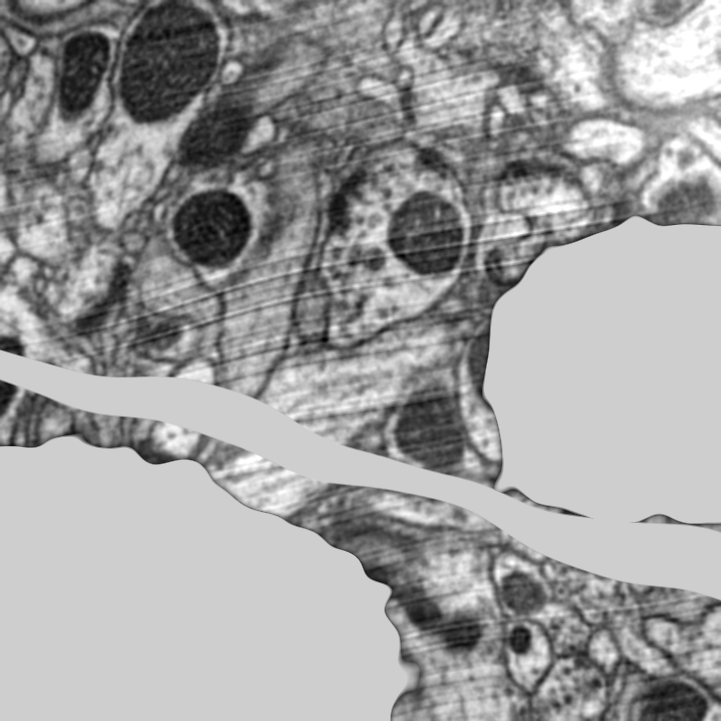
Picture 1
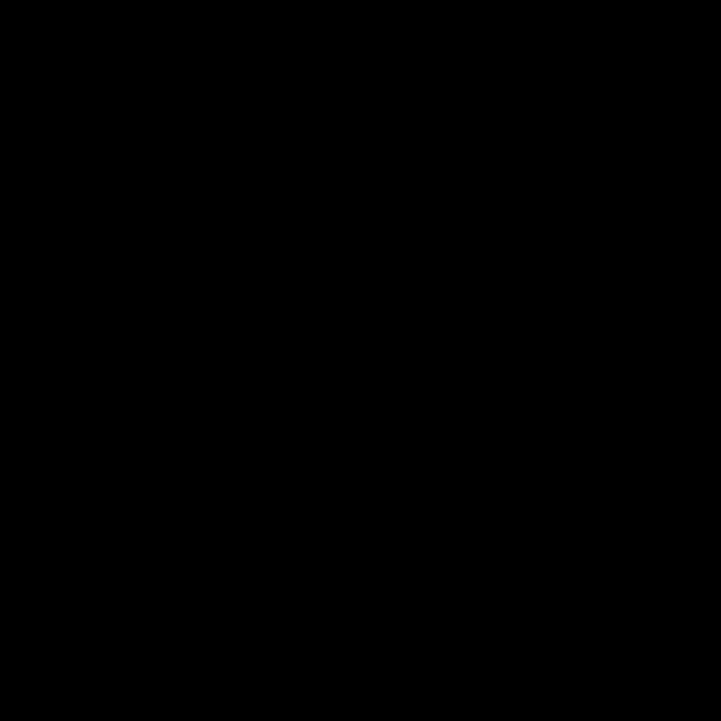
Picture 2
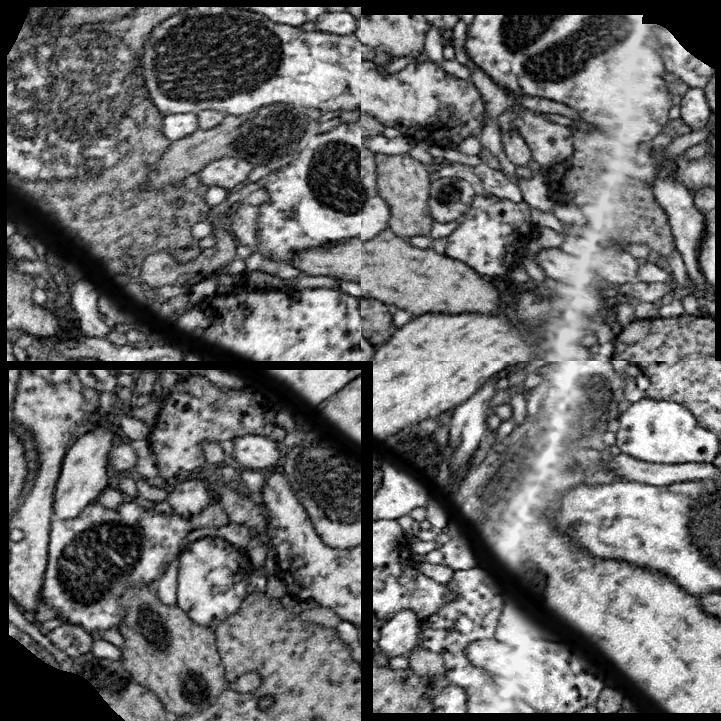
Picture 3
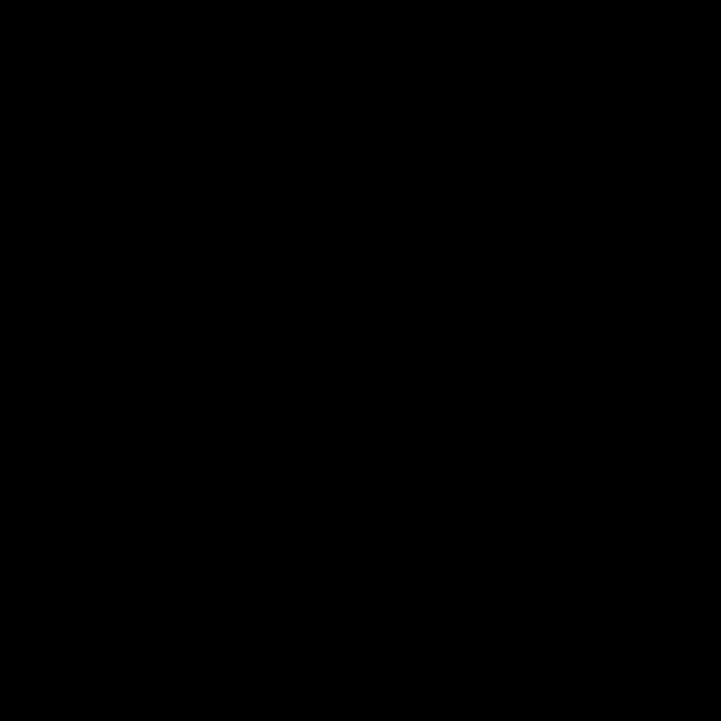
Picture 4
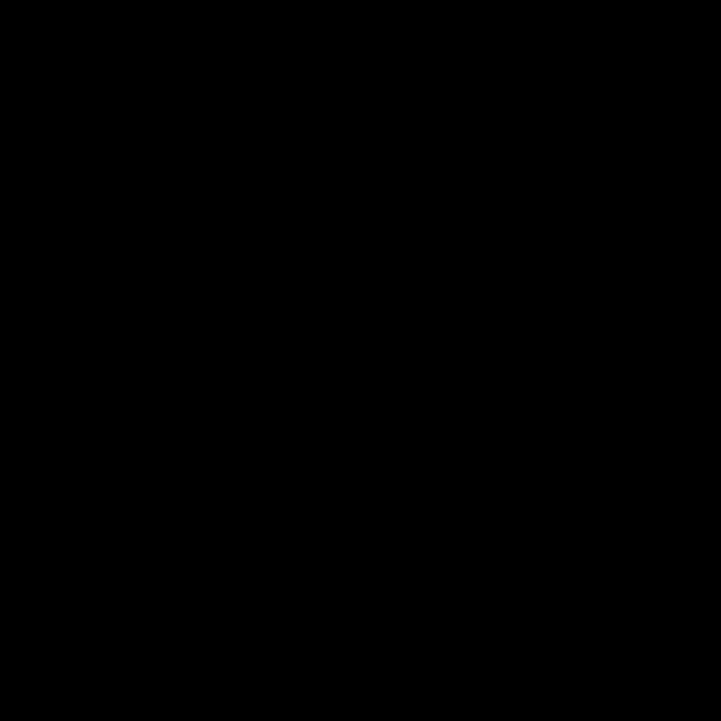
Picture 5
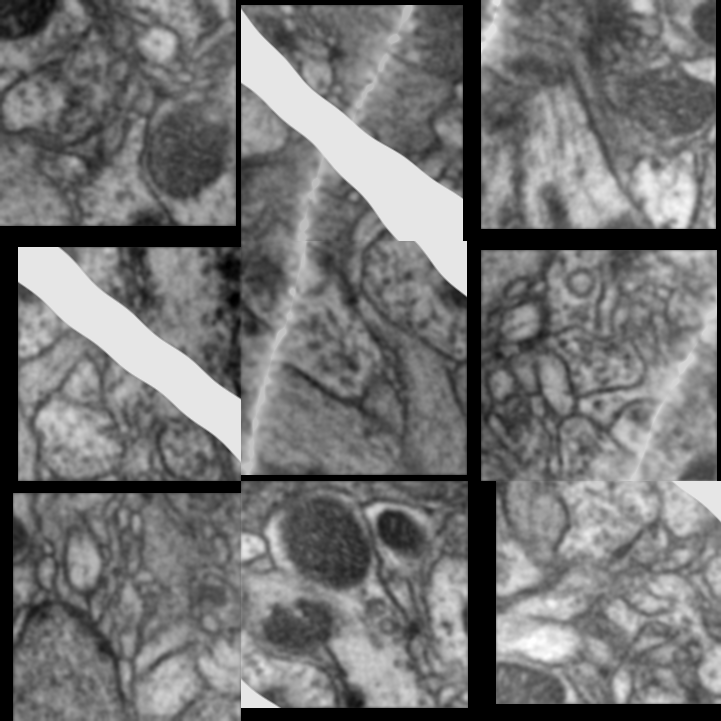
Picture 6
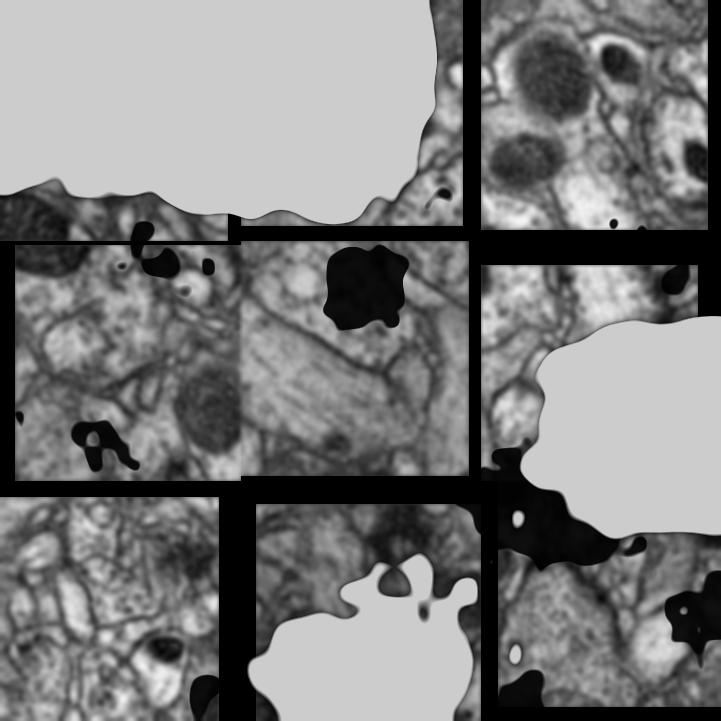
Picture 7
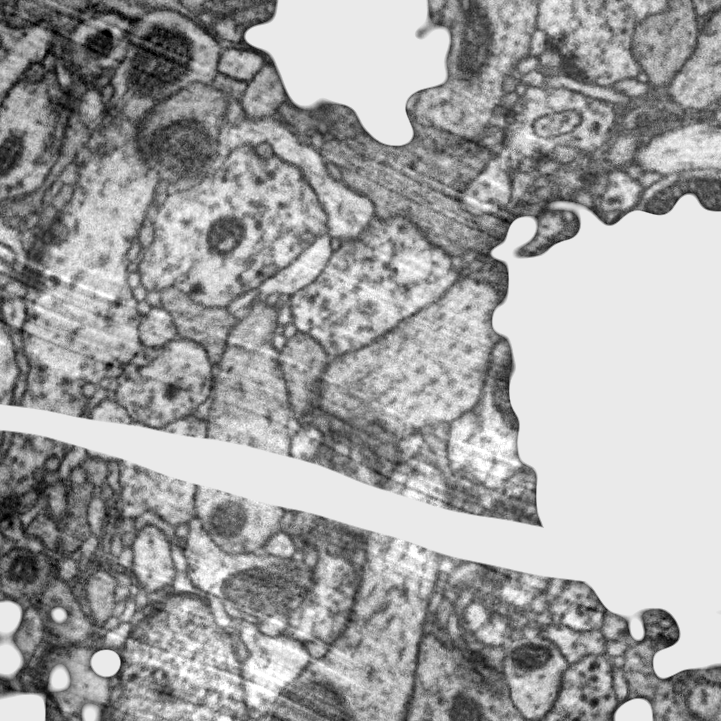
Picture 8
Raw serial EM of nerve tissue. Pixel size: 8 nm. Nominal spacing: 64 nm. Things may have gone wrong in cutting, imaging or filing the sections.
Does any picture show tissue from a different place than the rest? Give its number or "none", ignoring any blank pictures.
none

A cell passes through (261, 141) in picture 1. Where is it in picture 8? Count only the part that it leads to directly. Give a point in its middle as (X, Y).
(264, 95)

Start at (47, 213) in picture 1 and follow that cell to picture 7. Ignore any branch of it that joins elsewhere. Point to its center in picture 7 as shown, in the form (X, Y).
(688, 168)

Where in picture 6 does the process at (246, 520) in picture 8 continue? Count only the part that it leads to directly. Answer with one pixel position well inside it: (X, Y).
(439, 440)

